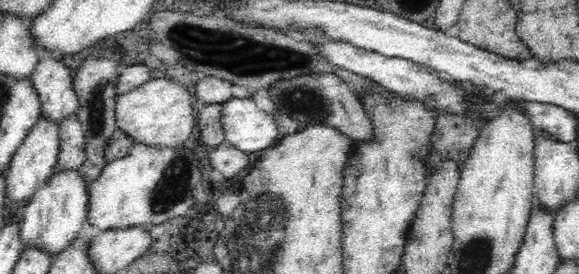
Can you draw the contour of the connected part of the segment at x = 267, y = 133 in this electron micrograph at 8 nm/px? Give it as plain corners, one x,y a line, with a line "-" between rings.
229,98
223,102
225,140
242,152
256,152
276,144
280,136
276,117
264,112
253,98

